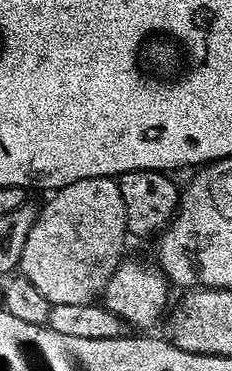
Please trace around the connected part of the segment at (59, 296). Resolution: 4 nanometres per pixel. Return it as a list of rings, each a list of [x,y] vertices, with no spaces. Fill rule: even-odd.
[[[113,176],[81,178],[47,199],[28,233],[19,272],[32,281],[51,306],[95,303],[123,262],[128,240],[127,214],[117,180]]]

